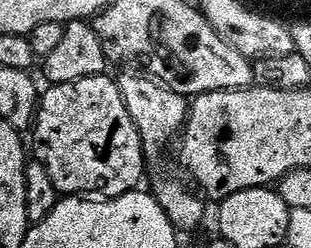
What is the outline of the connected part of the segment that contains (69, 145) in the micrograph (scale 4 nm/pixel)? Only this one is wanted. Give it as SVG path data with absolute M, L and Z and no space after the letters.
M104 73L94 75L93 77L85 77L81 81L73 81L72 83L56 83L48 86L42 92L39 109L35 116L33 124L33 136L39 144L36 145L35 151L38 162L45 165L45 169L49 169L49 178L53 180L53 185L57 185L60 196L63 197L102 197L104 200L116 199L125 193L136 190L140 186L139 183L143 179L143 162L145 156L143 153L143 142L139 136L137 125L133 125L133 117L129 117L129 109L125 109L125 101L119 92L118 82L114 78L110 79L110 74Z

